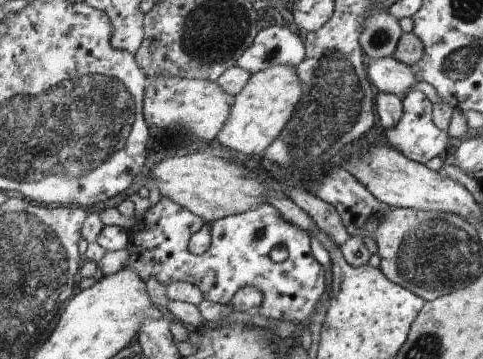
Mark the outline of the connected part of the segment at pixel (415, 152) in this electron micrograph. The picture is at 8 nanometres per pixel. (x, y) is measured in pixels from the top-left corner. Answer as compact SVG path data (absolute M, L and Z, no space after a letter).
M411 91L402 101L403 118L390 132L384 128L385 136L401 154L405 154L411 160L425 164L445 150L448 134L433 124L431 120L432 103L425 92Z

